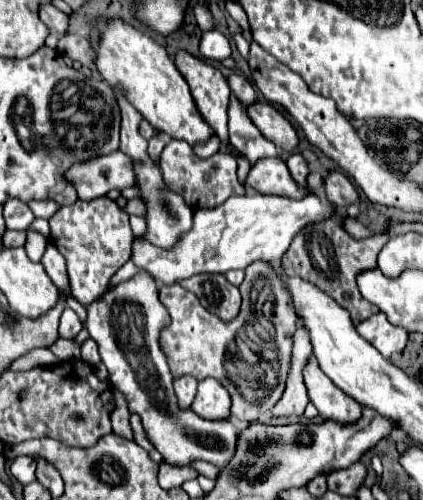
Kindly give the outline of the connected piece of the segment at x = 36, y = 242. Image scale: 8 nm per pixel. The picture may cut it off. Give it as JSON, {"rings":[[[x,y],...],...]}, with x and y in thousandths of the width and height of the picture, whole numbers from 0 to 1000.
{"rings":[[[71,458],[71,462],[61,466],[61,486],[57,486],[61,510],[66,510],[76,522],[95,522],[99,506],[104,506],[104,498],[109,498],[109,486],[113,486],[113,478],[109,478],[99,466]]]}

